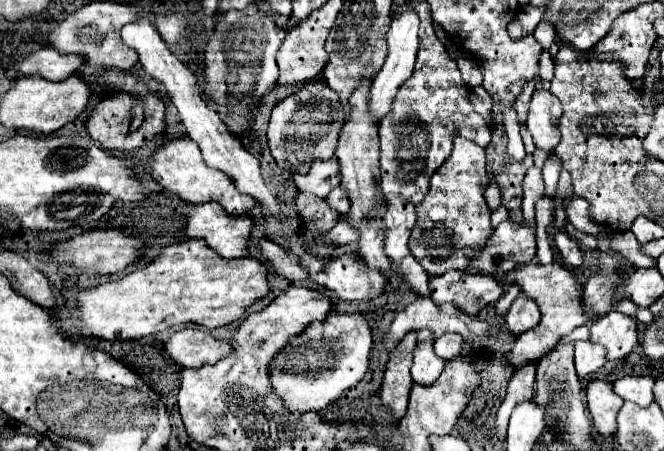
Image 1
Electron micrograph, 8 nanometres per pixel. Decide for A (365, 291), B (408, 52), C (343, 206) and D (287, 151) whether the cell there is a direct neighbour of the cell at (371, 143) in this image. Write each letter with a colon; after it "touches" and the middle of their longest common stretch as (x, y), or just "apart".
A: touches (369, 266)
B: touches (369, 103)
C: touches (349, 198)
D: touches (339, 135)

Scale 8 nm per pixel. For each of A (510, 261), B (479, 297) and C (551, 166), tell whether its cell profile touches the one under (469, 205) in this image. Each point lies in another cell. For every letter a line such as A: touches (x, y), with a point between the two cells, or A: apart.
A: touches (477, 247)
B: touches (448, 271)
C: apart

